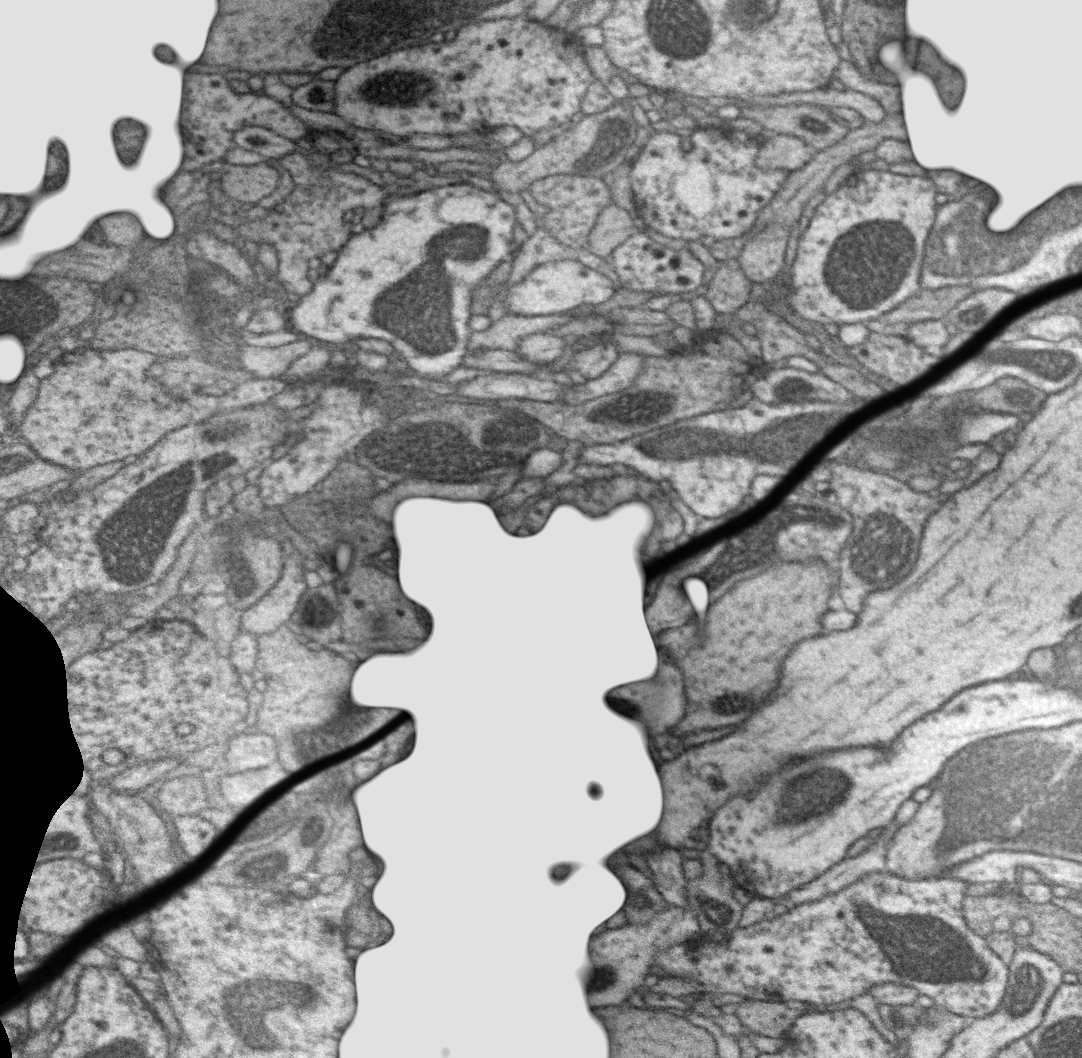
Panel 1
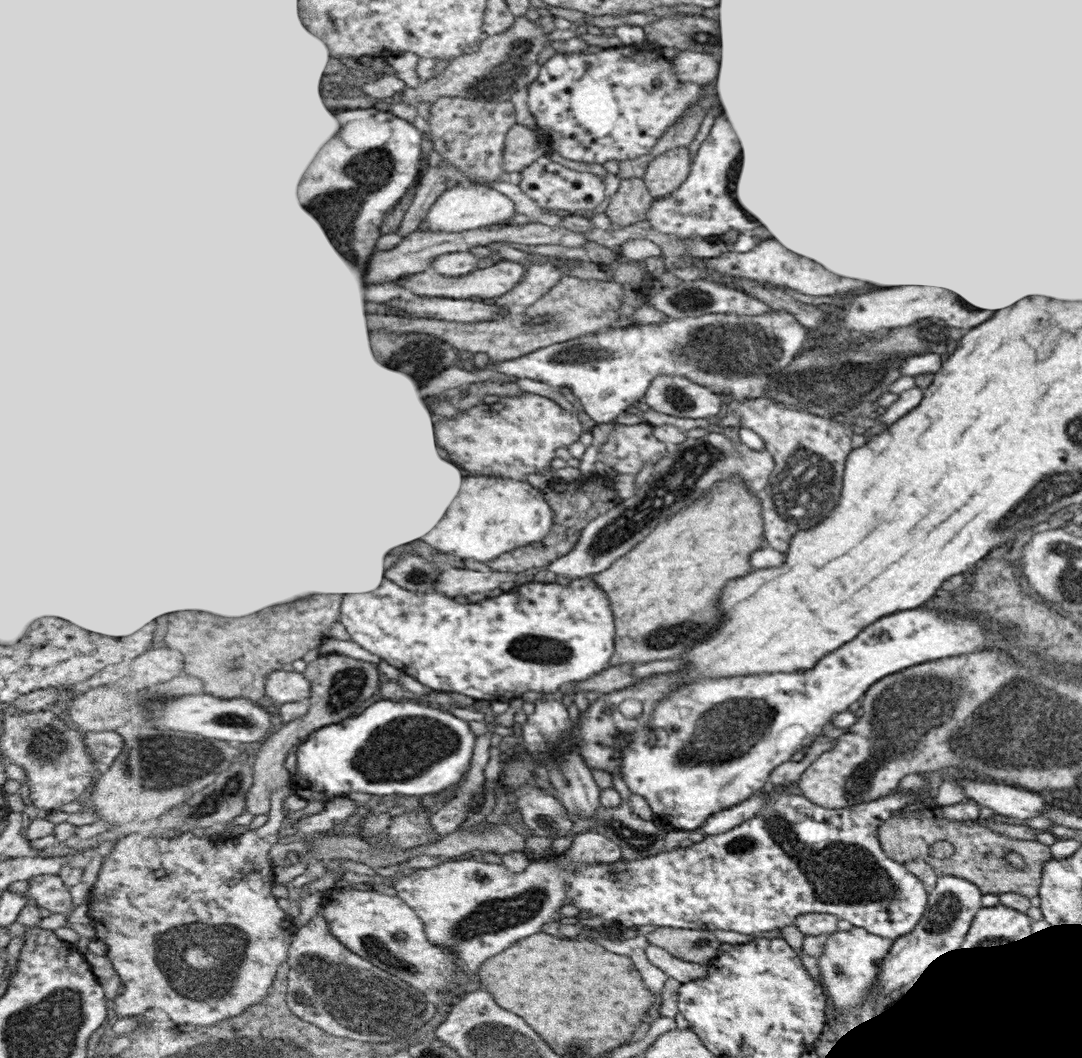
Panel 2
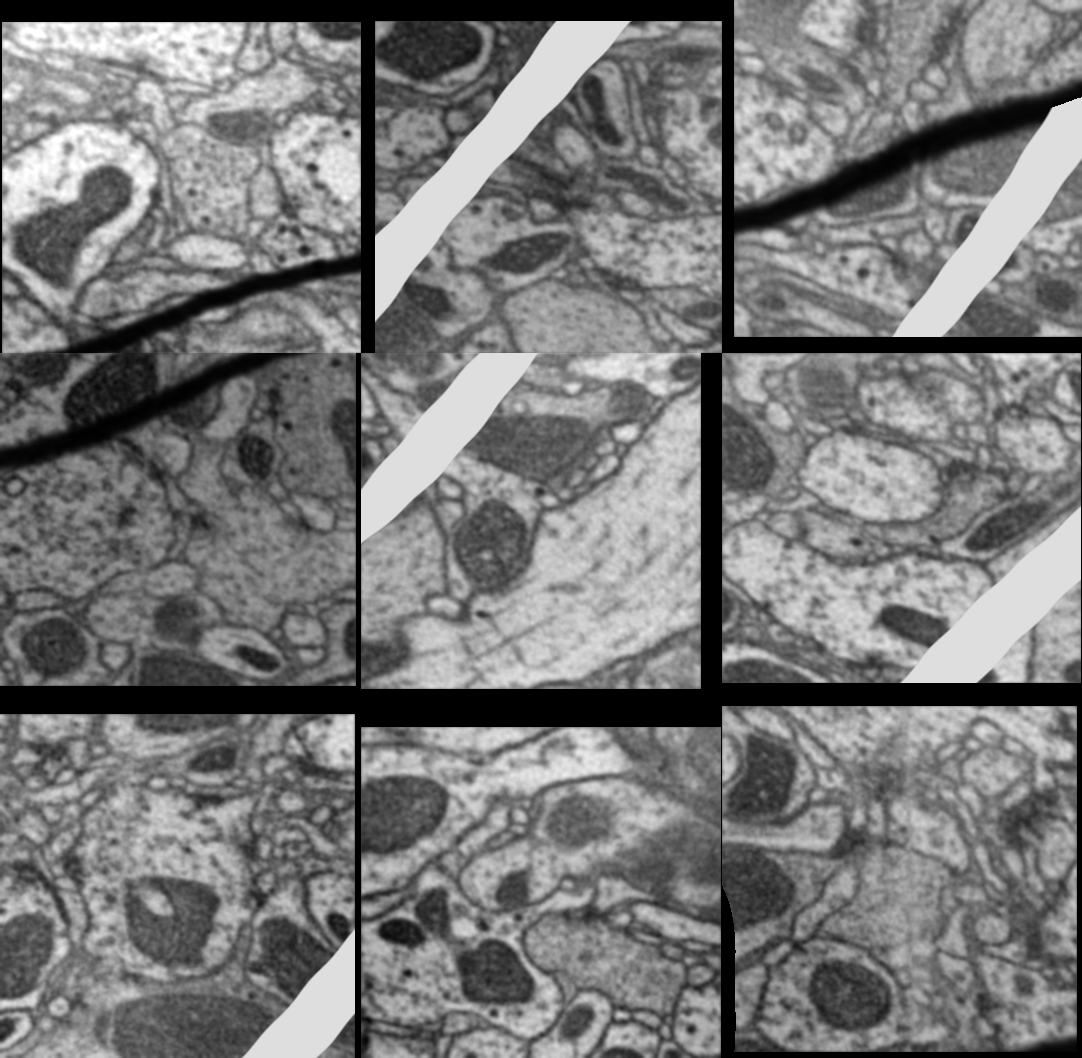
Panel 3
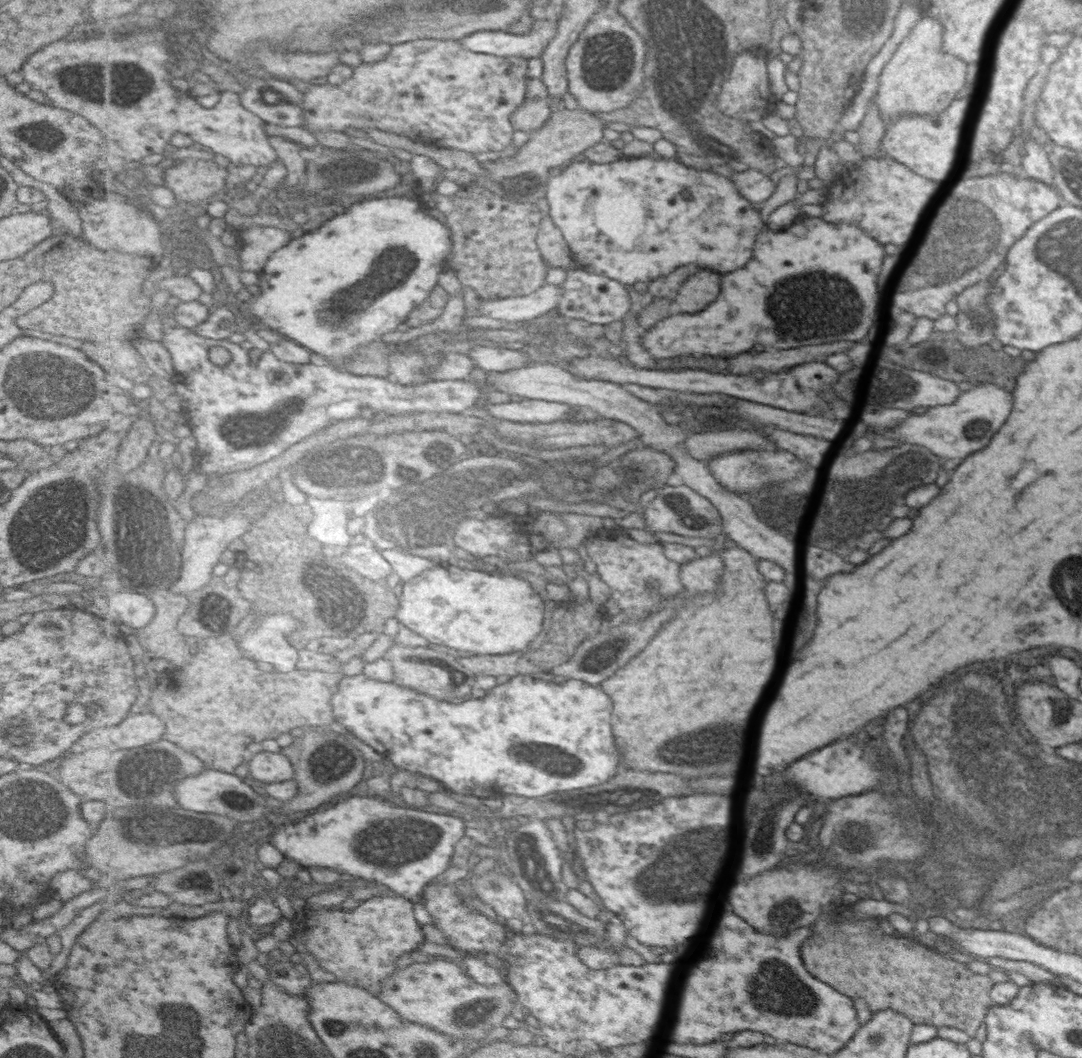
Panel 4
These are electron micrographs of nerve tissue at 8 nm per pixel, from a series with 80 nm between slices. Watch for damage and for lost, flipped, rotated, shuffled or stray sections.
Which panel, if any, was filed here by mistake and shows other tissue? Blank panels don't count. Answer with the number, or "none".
none

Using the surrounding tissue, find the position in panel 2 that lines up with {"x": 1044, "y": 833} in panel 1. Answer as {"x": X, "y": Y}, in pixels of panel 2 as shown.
{"x": 965, "y": 756}

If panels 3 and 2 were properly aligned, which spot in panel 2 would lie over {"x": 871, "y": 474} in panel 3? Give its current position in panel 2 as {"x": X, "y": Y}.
{"x": 471, "y": 508}

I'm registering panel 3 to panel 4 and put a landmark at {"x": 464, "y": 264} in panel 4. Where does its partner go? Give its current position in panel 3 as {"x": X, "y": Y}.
{"x": 175, "y": 201}

